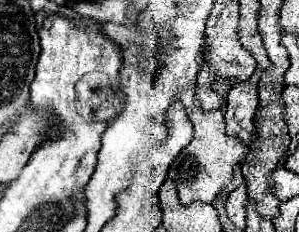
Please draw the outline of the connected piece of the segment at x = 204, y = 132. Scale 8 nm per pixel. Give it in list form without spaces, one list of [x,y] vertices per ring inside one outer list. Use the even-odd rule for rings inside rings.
[[[196,101],[194,107],[190,109],[190,119],[192,119],[192,141],[172,161],[168,177],[174,181],[182,205],[188,205],[192,201],[212,203],[222,191],[222,187],[232,179],[234,165],[248,155],[248,147],[224,133],[226,123],[222,111],[204,111],[200,107],[200,101]]]

